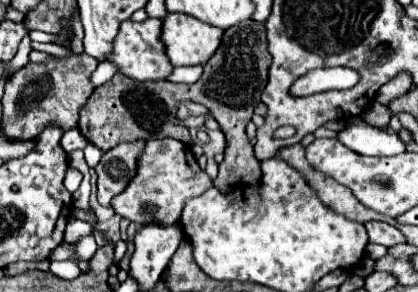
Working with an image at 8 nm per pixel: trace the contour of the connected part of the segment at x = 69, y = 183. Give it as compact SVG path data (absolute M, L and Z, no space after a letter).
M69 168L69 170L67 170L67 174L65 174L65 186L67 186L71 192L75 192L75 190L79 188L81 180L83 180L83 174L81 174L79 170L75 170L75 168Z

